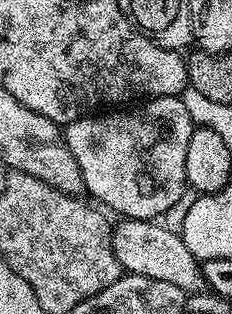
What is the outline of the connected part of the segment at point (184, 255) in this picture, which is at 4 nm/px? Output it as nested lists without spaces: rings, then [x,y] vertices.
[[[124,218],[111,227],[114,256],[118,256],[121,271],[138,276],[150,276],[150,280],[167,280],[177,288],[182,288],[185,295],[198,294],[205,289],[204,271],[201,263],[186,248],[183,237],[172,230],[167,230],[156,220],[143,218]]]

